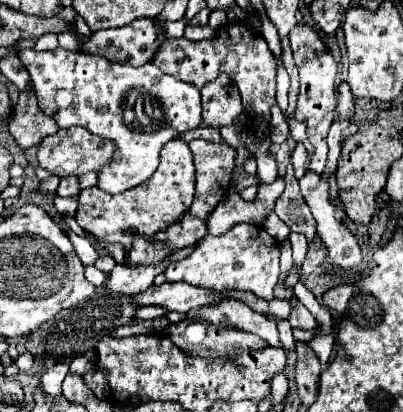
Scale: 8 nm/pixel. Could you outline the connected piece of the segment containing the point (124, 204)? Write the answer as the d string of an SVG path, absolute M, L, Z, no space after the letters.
M169 141L163 147L159 169L135 189L127 189L127 193L107 195L99 187L83 189L79 195L79 207L75 213L75 221L79 227L95 235L103 243L121 243L125 249L125 257L131 251L131 241L135 235L143 235L153 241L153 235L181 221L183 213L191 207L195 193L195 165L191 149L185 141Z

